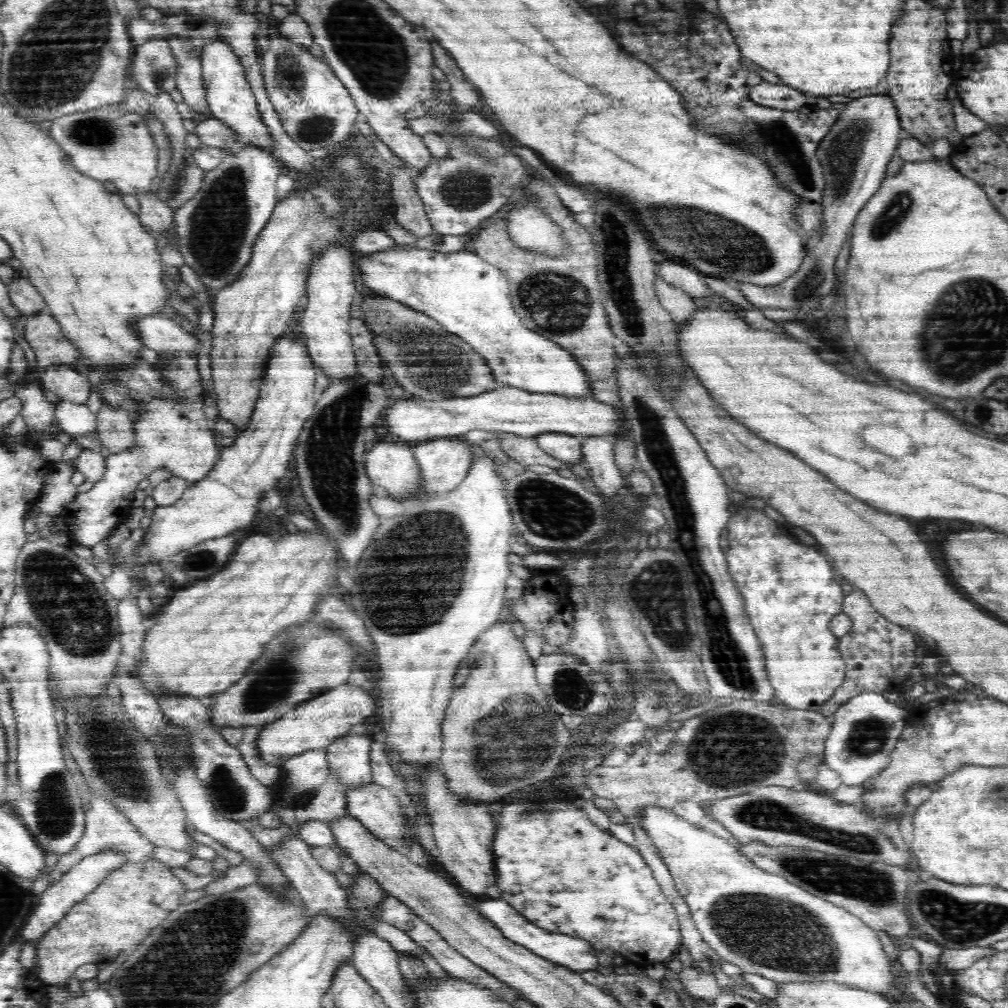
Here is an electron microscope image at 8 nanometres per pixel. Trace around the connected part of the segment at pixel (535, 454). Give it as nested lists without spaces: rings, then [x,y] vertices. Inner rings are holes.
[[[496,432],[502,450],[510,459],[521,463],[524,467],[528,466],[550,466],[552,468],[570,469],[570,463],[564,463],[549,454],[546,454],[538,446],[535,437],[522,437],[509,432]]]

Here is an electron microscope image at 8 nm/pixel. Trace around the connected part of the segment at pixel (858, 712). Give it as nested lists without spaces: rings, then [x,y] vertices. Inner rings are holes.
[[[866,691],[850,698],[832,718],[823,764],[840,775],[848,787],[868,782],[888,767],[903,727],[908,723],[908,716],[908,709],[890,702],[882,693]]]

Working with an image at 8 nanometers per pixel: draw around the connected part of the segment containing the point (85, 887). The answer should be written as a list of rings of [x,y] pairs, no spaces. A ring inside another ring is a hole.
[[[104,850],[92,856],[82,858],[74,868],[60,877],[58,882],[48,886],[40,894],[36,905],[27,916],[25,925],[19,930],[19,940],[23,942],[37,942],[42,935],[50,930],[76,904],[82,902],[86,896],[94,892],[111,872],[121,864],[126,863],[126,853],[122,850]]]

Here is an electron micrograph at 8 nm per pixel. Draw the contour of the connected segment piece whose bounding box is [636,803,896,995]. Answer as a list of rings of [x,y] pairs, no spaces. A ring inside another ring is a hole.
[[[646,803],[636,821],[646,833],[666,865],[680,897],[690,909],[696,928],[702,938],[726,962],[739,966],[744,973],[759,974],[776,982],[829,980],[870,992],[894,992],[894,972],[886,958],[876,931],[850,911],[812,895],[805,888],[790,883],[778,874],[770,874],[756,866],[730,841],[708,834],[708,827],[701,828],[682,819],[677,812],[656,803]]]

